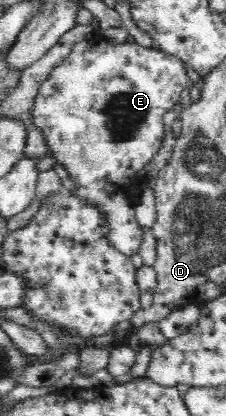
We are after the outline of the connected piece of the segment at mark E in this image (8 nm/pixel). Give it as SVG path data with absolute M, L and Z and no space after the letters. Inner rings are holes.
M94 34L72 44L68 56L48 74L34 98L32 120L48 145L49 156L62 164L78 186L70 190L70 194L100 211L105 242L126 256L138 253L143 239L143 229L135 217L133 205L138 192L128 190L138 178L136 172L160 150L164 136L164 114L180 102L180 92L189 85L185 63L177 56L158 47L142 47L136 42L110 44L110 40L102 34Z

